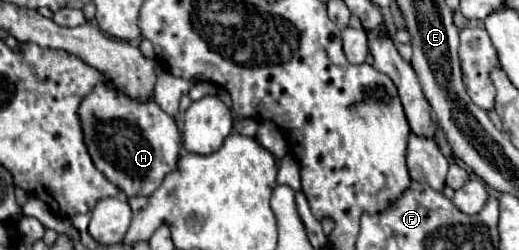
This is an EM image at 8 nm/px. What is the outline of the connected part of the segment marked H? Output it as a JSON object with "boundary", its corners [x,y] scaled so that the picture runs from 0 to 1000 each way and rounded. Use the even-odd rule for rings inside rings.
{"boundary":[[[202,320],[156,400],[148,432],[164,584],[187,680],[222,736],[245,792],[291,784],[314,712],[341,680],[349,624],[349,528],[337,480],[295,400],[245,384],[218,328]]]}

